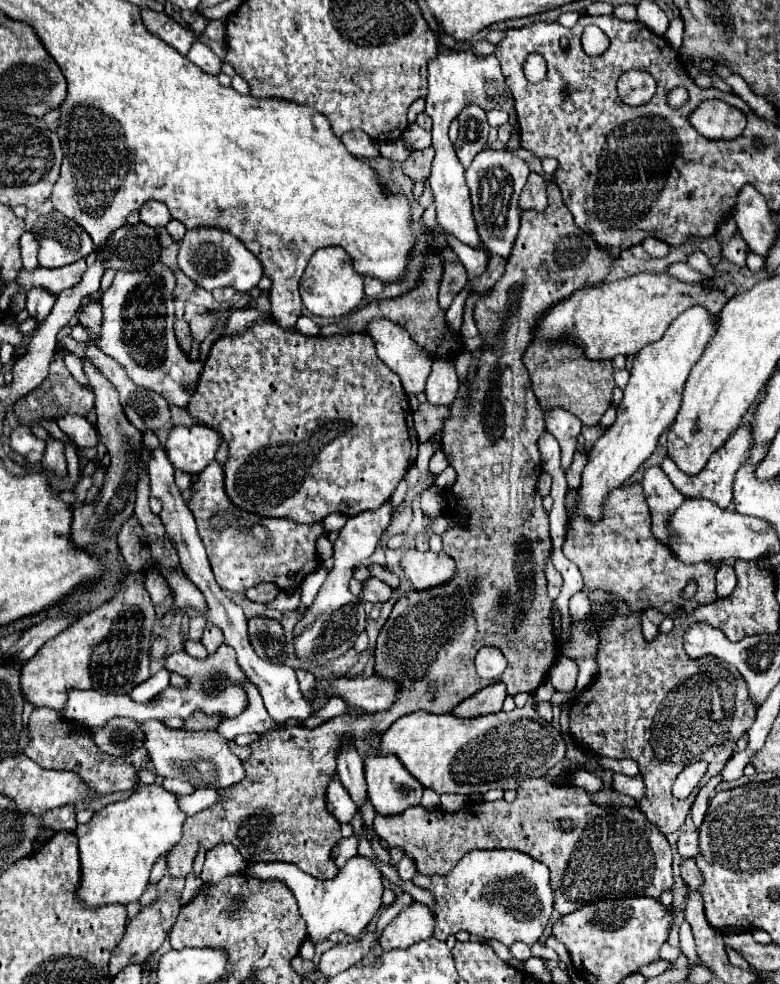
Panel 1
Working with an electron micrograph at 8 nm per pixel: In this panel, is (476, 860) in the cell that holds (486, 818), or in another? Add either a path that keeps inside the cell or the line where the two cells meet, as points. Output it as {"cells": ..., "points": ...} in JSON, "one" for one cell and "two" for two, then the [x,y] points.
{"cells":"two","points":[[418,872],[421,875],[445,876],[473,849],[516,849],[544,863],[549,868],[551,889]]}

